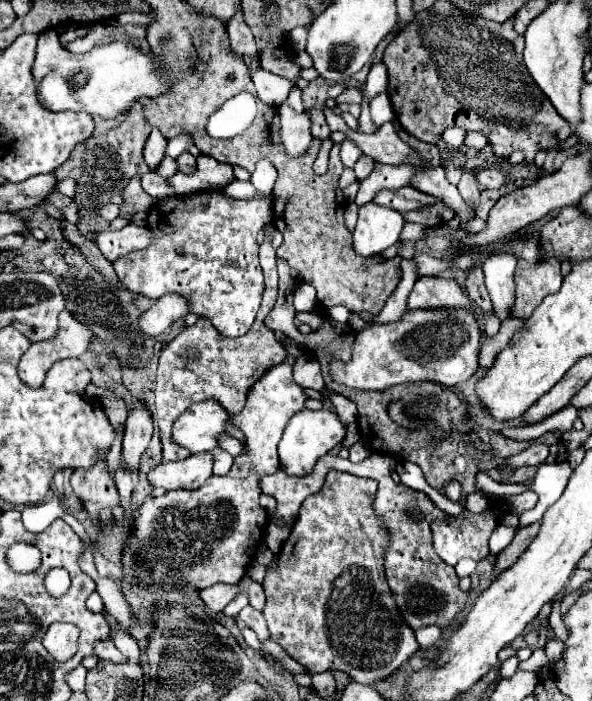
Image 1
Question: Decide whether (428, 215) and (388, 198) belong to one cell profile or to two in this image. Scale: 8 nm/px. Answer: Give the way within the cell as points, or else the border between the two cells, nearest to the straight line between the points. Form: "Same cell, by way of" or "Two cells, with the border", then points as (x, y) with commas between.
Two cells, with the border (402, 213), (408, 211), (416, 211), (416, 209), (422, 208), (424, 205), (440, 203)

